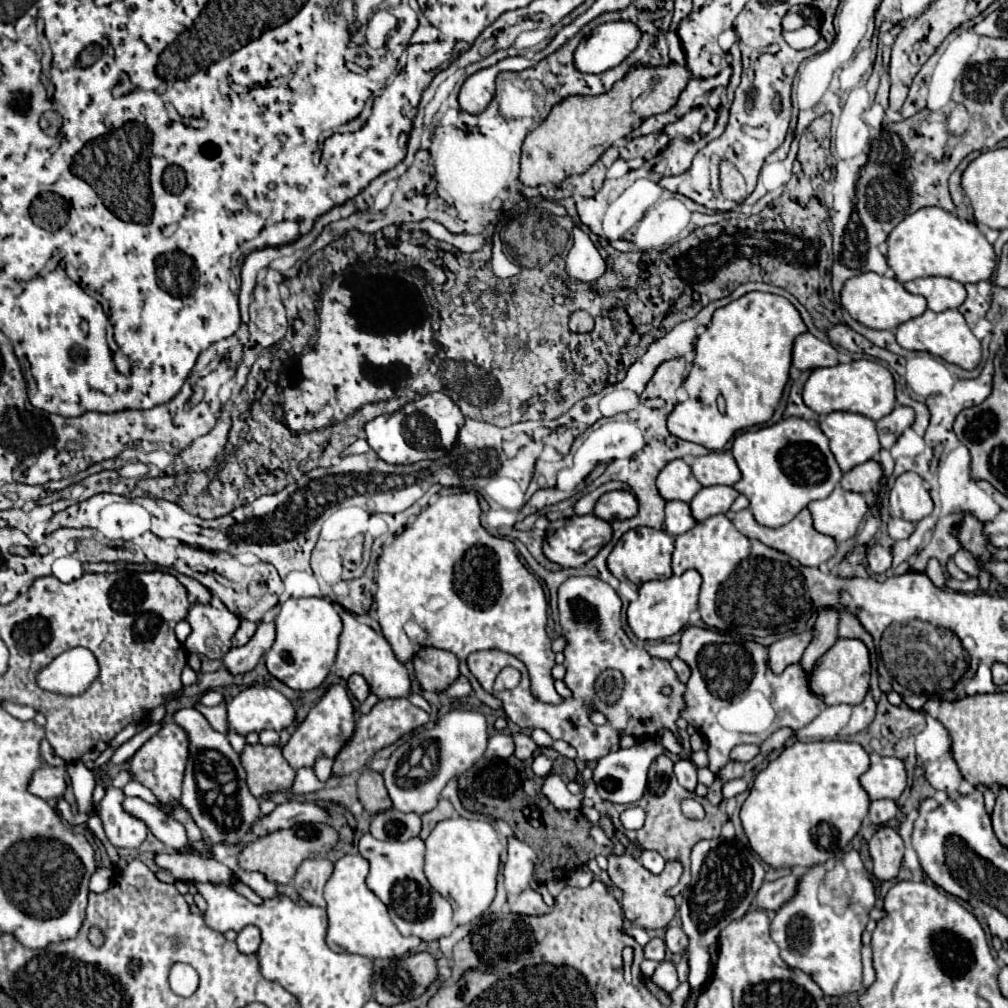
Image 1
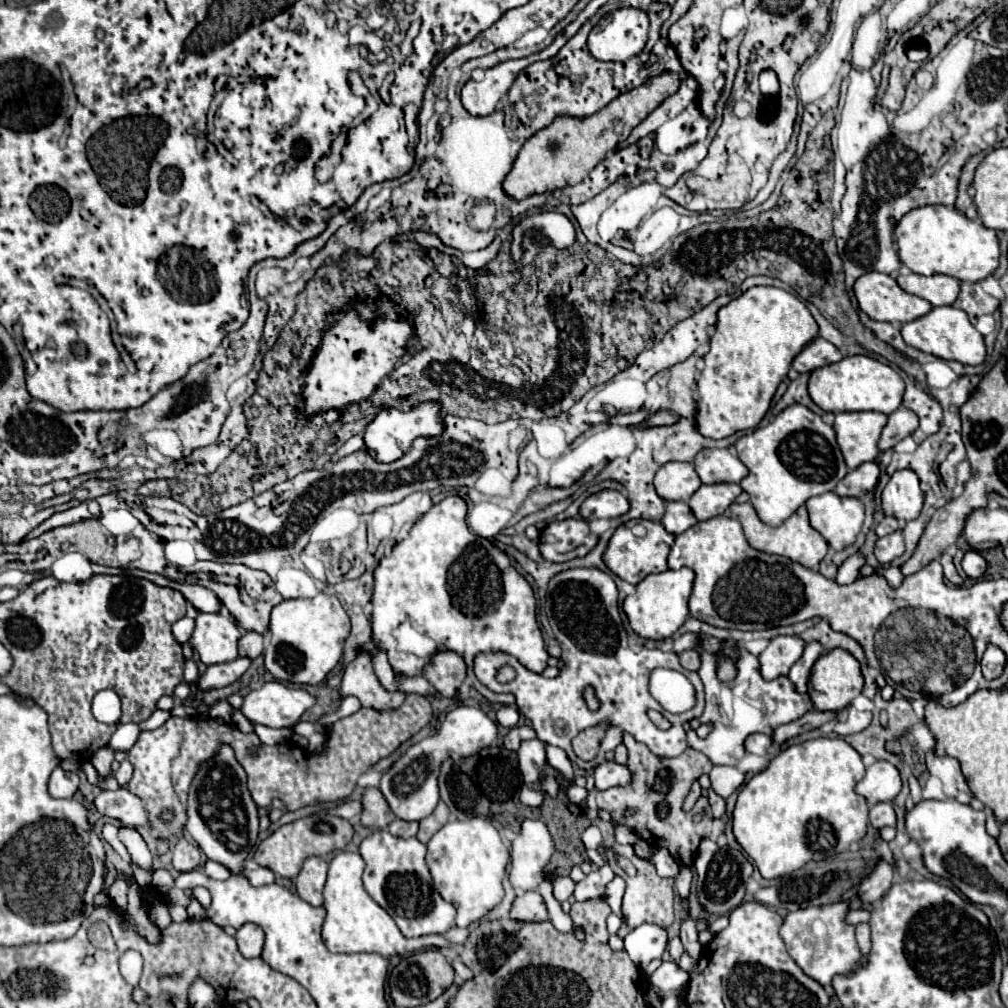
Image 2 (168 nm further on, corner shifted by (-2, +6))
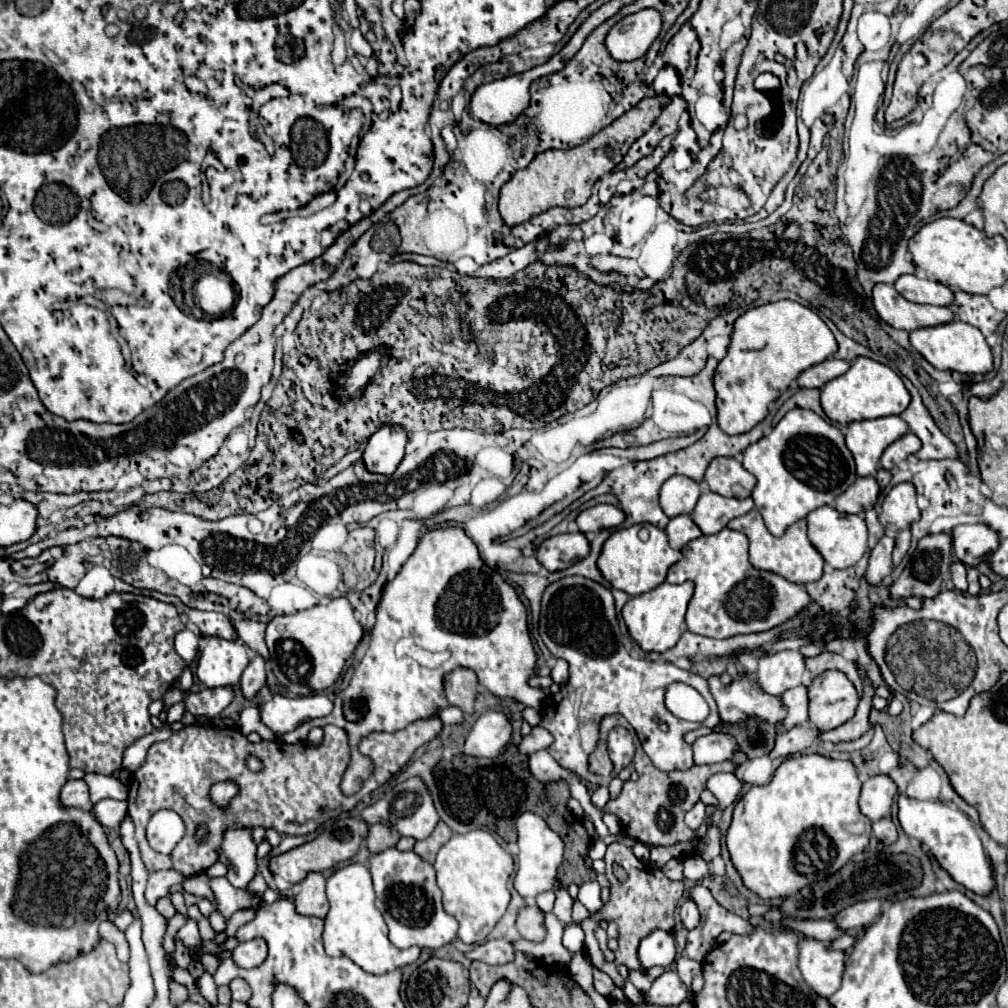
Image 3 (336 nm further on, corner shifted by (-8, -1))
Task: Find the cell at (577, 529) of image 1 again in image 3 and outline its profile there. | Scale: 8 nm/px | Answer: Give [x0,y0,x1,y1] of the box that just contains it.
[537,532,589,572]

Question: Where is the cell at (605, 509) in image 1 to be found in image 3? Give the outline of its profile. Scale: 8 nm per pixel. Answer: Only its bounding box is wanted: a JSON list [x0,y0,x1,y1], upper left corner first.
[577,504,625,532]

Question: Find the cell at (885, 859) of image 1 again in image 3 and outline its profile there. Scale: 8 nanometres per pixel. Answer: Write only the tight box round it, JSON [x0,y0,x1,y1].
[833,900,883,930]

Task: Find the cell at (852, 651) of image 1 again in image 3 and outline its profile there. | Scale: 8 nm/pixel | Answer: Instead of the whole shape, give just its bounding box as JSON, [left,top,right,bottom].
[809,672,857,732]

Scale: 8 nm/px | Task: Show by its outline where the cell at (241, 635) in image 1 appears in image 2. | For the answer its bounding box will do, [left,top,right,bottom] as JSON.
[239,631,263,659]

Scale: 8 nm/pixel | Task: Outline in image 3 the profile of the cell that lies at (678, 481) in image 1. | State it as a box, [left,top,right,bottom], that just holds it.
[661,476,701,518]

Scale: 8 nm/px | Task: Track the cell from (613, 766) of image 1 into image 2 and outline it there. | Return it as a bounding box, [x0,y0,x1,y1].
[593,761,631,791]

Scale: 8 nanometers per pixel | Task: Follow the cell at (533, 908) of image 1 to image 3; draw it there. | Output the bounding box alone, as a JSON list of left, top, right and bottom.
[517,906,545,942]

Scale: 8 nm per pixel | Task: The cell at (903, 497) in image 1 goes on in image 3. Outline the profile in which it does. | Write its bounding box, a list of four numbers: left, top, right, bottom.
[879,482,921,532]

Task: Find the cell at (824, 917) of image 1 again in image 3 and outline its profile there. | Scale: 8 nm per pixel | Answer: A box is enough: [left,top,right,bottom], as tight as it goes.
[799,938,845,998]

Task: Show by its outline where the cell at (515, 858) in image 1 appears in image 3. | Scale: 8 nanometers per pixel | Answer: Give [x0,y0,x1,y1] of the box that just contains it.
[515,812,563,896]

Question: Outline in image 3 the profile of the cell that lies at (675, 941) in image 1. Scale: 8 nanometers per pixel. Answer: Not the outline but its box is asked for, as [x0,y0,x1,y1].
[677,956,701,986]

